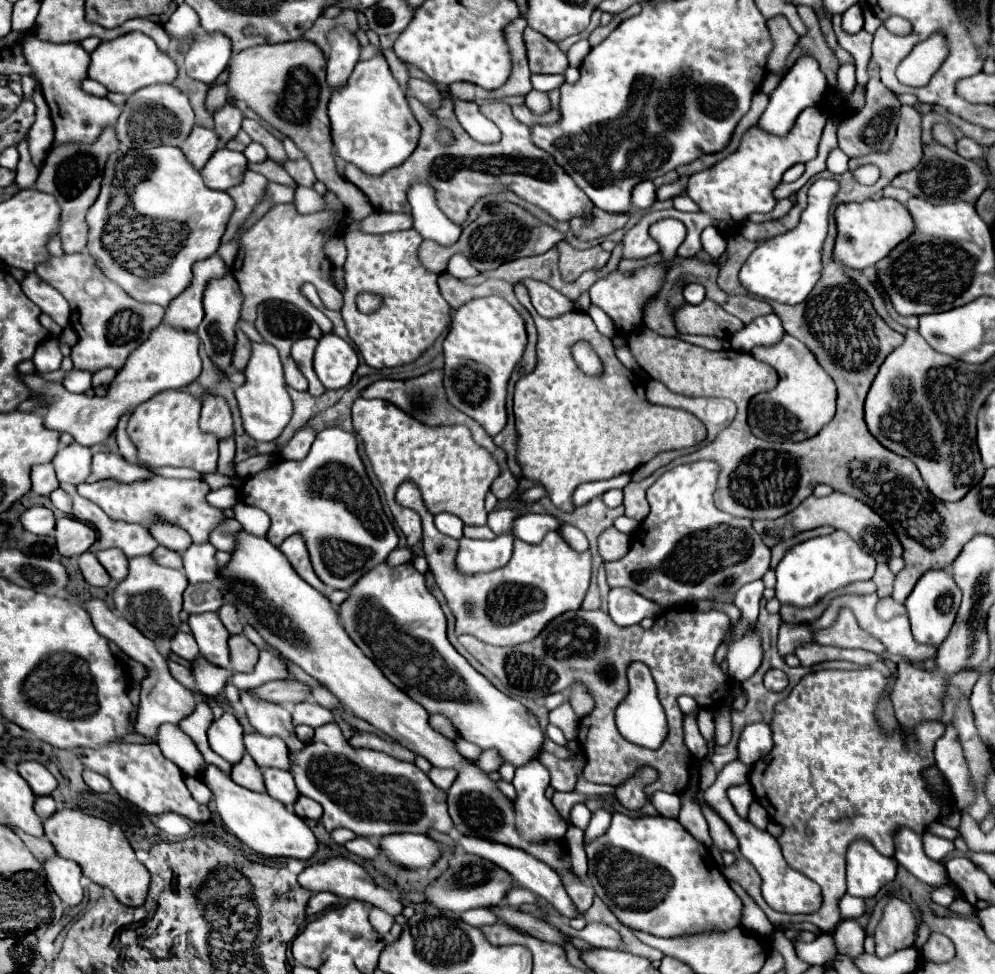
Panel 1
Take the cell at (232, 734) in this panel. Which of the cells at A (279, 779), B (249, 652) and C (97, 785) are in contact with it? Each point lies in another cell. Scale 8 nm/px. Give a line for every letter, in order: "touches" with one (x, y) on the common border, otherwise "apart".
A: apart
B: apart
C: apart

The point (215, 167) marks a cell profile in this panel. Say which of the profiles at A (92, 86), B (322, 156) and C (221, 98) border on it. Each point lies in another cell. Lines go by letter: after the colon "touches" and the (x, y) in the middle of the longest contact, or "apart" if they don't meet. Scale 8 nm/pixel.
A: apart
B: apart
C: apart

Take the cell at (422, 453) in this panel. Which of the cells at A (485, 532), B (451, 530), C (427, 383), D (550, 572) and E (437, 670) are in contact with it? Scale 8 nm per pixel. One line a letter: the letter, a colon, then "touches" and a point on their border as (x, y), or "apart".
A: touches (475, 526)
B: touches (453, 514)
C: touches (443, 425)
D: touches (420, 495)
E: touches (398, 564)

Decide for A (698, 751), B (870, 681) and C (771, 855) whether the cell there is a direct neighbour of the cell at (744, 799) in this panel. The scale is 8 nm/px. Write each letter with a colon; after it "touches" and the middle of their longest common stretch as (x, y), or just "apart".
A: apart
B: touches (752, 789)
C: touches (731, 801)

